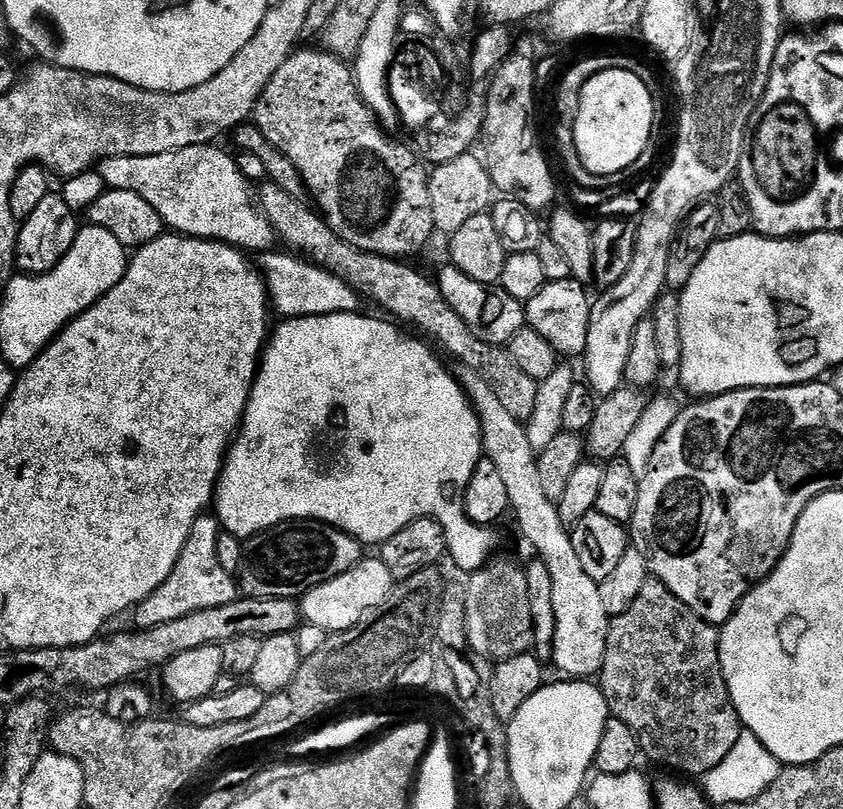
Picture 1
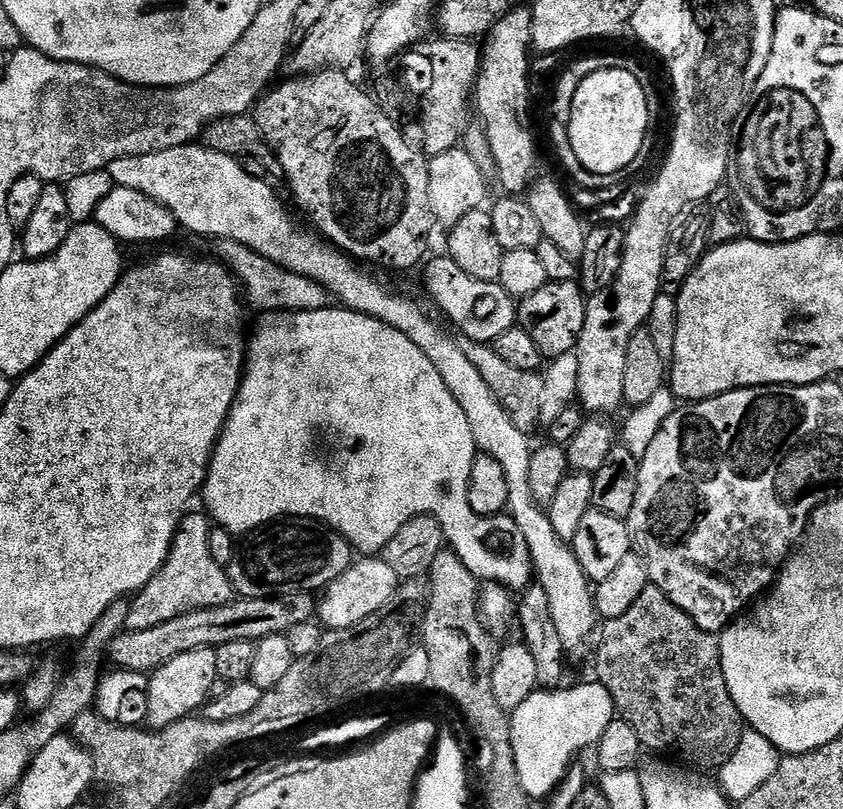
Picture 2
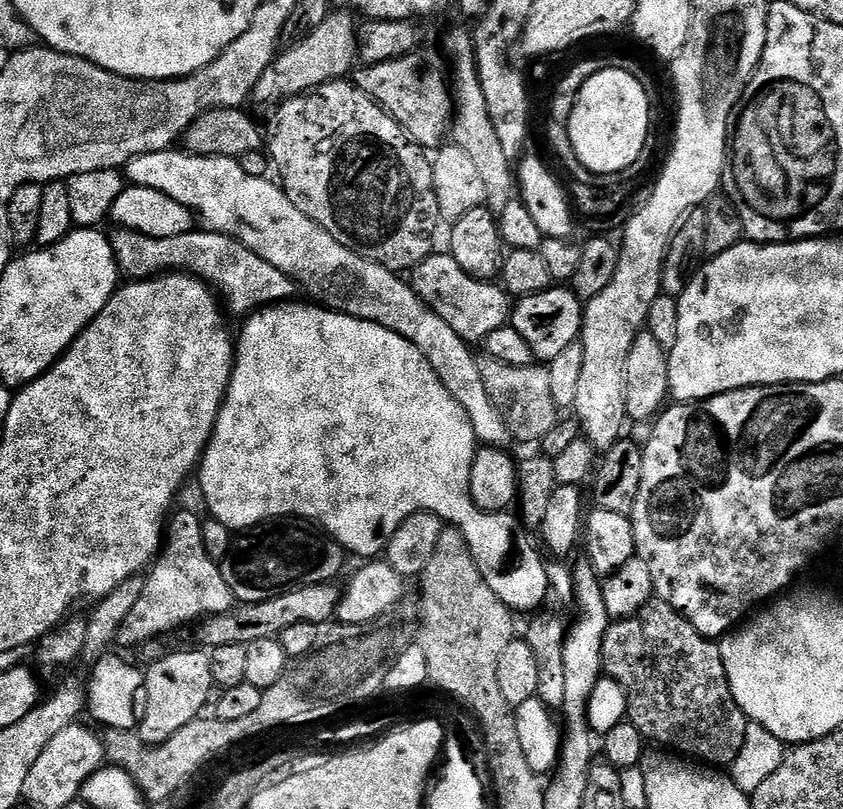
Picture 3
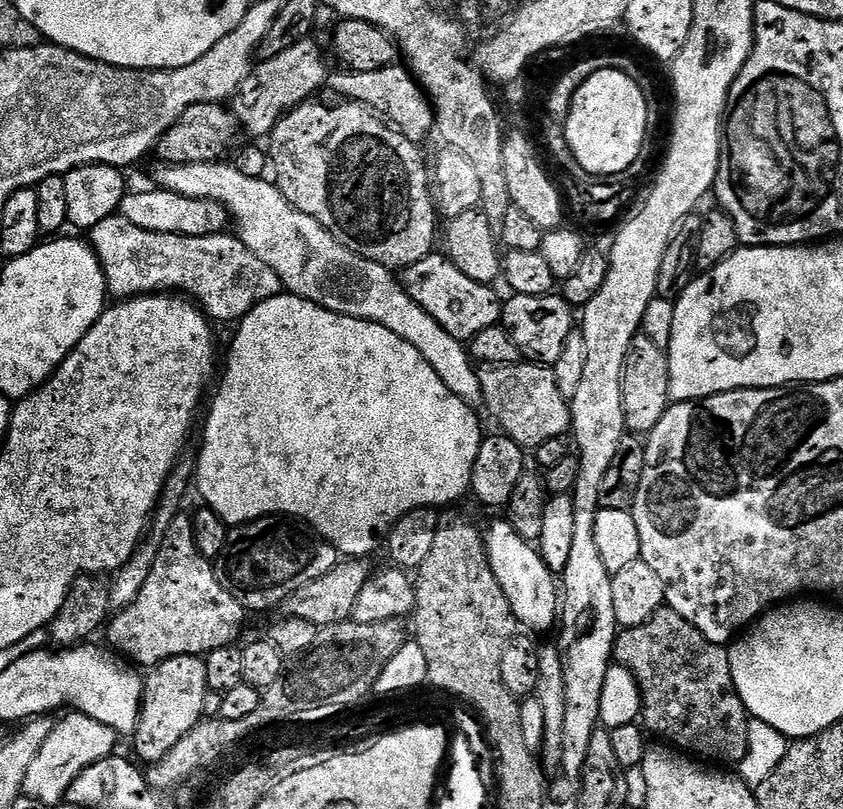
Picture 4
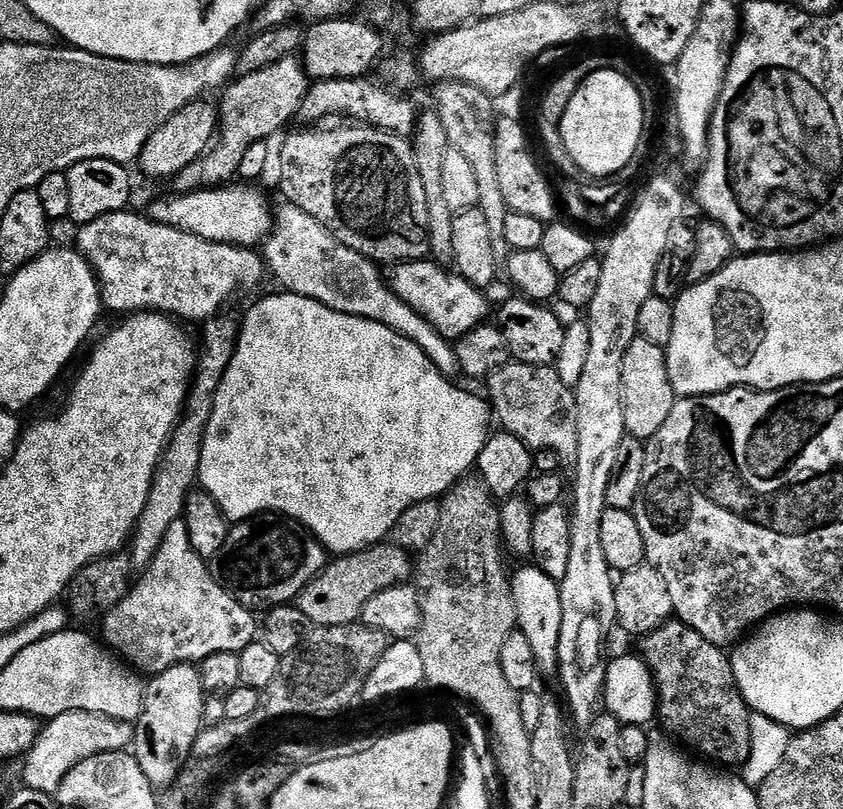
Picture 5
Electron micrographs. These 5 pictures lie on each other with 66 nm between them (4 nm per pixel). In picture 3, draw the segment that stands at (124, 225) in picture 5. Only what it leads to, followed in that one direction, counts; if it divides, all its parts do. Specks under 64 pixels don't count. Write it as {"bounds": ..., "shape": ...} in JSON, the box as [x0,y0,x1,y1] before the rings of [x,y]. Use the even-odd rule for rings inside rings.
{"bounds":[110,230,298,318],"shape":[[[123,230],[113,233],[110,239],[116,264],[129,281],[149,280],[152,276],[162,276],[166,272],[187,272],[189,276],[197,276],[204,281],[215,291],[223,307],[239,318],[273,304],[291,301],[295,297],[292,295],[298,292],[295,282],[282,274],[278,266],[270,266],[266,258],[258,258],[254,250],[221,232],[193,230],[178,234],[178,238],[146,238],[146,234]]]}

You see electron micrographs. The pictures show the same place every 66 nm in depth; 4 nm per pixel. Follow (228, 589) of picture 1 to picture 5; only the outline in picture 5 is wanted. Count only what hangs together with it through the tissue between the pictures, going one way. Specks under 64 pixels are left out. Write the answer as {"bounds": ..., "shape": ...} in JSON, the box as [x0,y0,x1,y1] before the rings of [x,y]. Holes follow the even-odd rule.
{"bounds":[102,518,258,674],"shape":[[[181,518],[174,522],[174,526],[170,526],[170,530],[166,530],[166,538],[162,538],[158,554],[154,554],[150,566],[139,573],[122,602],[118,602],[118,606],[103,616],[102,640],[137,672],[155,674],[175,664],[195,665],[221,650],[240,653],[258,636],[258,620],[252,616],[255,616],[253,609],[242,606],[226,589],[218,586],[212,577],[211,567],[194,550],[194,546],[190,546],[190,530],[186,530],[186,522]]]}

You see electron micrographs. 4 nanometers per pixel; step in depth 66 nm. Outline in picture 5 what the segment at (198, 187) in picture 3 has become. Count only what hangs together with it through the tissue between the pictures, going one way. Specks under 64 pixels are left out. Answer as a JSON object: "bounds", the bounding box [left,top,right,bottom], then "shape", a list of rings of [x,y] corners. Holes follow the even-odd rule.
{"bounds":[262,203,461,378],"shape":[[[285,203],[285,208],[276,208],[272,235],[262,245],[266,268],[280,279],[280,288],[322,302],[342,314],[366,318],[410,338],[434,362],[438,371],[449,378],[461,375],[456,349],[418,310],[410,310],[394,290],[390,290],[385,273],[362,254],[342,246],[322,222],[310,218],[295,204]]]}

